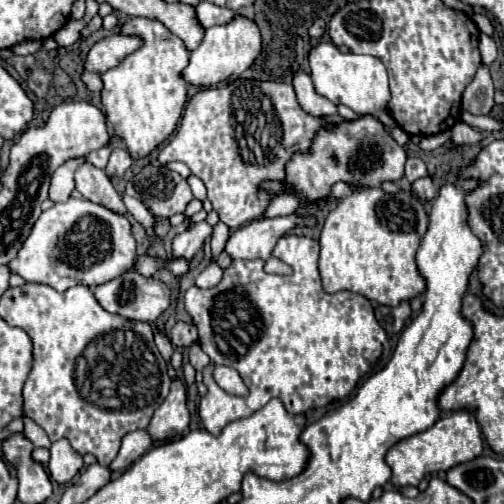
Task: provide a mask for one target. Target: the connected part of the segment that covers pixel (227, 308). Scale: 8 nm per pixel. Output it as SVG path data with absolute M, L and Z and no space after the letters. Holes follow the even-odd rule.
M282 236L282 238L278 240L278 244L274 246L272 254L274 254L276 258L280 258L284 264L288 264L288 266L292 268L292 274L288 274L288 276L266 274L266 272L264 272L264 260L232 260L232 264L224 270L224 276L222 276L222 280L220 280L220 284L218 284L216 288L210 288L210 290L190 288L190 290L186 292L186 296L184 296L184 300L186 300L186 310L188 310L188 314L192 316L196 328L198 328L198 344L200 344L200 348L210 356L210 366L204 368L204 384L208 386L208 394L202 396L200 406L198 406L198 414L200 414L200 420L202 420L204 428L206 428L210 434L214 434L214 436L220 434L222 428L224 428L228 422L238 420L238 418L242 418L242 416L250 416L252 412L256 412L258 408L262 408L270 398L278 398L278 400L284 404L284 408L288 410L288 414L292 414L292 416L304 414L306 410L324 408L324 406L328 406L328 404L334 402L334 400L344 400L344 398L348 398L350 392L352 392L352 390L356 388L356 384L360 382L360 378L362 378L364 374L368 374L370 368L374 366L374 362L382 356L384 346L388 344L388 336L386 336L386 332L382 330L382 326L376 322L376 316L374 316L374 310L372 310L372 304L370 304L368 298L364 298L362 294L352 294L352 292L328 294L328 292L322 290L320 274L318 274L318 254L320 254L320 246L318 246L316 240L306 238L306 236ZM236 290L242 290L242 296L240 296L240 294L234 296L232 292L236 292ZM218 364L230 366L230 368L234 368L234 370L240 372L244 384L248 386L248 396L246 396L246 398L228 396L228 394L214 382L214 378L212 378L212 366L218 366Z

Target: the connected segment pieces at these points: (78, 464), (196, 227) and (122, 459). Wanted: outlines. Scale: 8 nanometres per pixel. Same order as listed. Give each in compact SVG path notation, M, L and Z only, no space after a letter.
M62 438L58 442L52 442L48 470L50 470L50 476L54 482L68 484L80 472L82 466L84 466L82 456L70 446L68 440Z
M198 222L188 226L184 232L180 232L172 242L172 254L176 258L194 258L194 254L204 246L204 240L210 238L212 226L208 222Z
M134 430L132 434L126 434L122 438L122 448L120 448L118 456L110 464L110 470L112 472L122 472L134 460L138 460L150 446L152 446L152 438L146 430Z

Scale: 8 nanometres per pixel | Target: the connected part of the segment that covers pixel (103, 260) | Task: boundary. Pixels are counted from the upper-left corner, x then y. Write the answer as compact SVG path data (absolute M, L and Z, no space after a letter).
M70 198L64 204L54 204L36 220L28 240L22 244L18 258L10 262L10 270L26 282L48 284L56 290L66 290L76 284L96 286L128 272L136 258L136 240L128 216L116 214L96 202Z

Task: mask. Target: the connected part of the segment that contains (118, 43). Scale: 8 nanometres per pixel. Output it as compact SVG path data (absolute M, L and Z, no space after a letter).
M114 32L100 42L96 42L84 62L84 70L88 72L106 72L114 66L118 66L128 54L136 52L144 42L136 38L134 34L120 34Z

